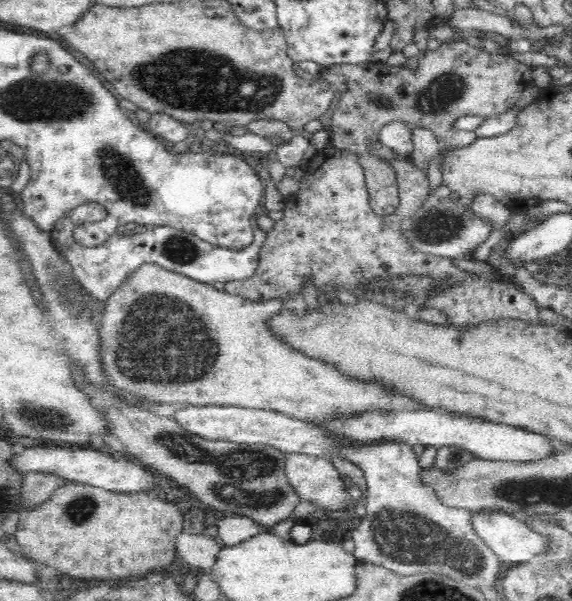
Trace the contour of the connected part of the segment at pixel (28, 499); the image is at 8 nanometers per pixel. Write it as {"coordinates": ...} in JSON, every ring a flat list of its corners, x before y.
{"coordinates":[[28,473,22,479,21,502,26,504,26,508,34,508,34,504,46,502,56,488,60,488,66,483,64,479,48,473]]}

